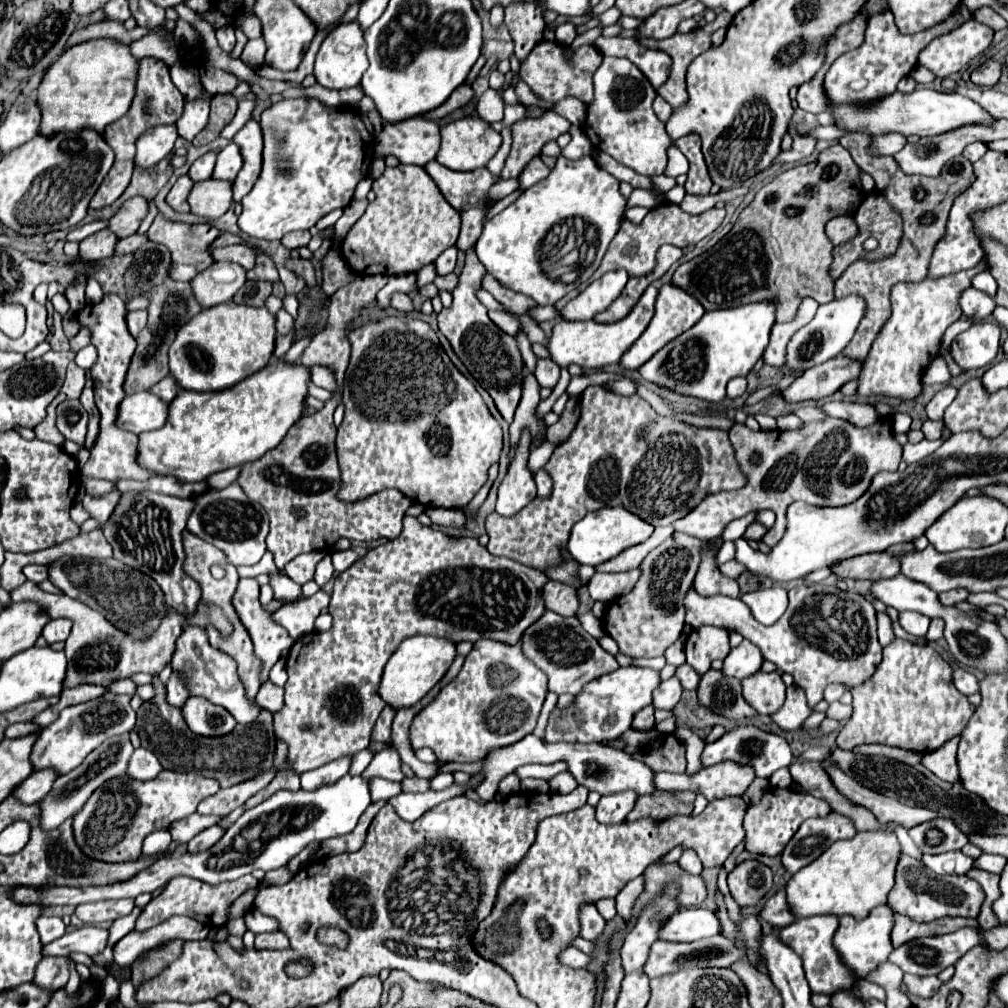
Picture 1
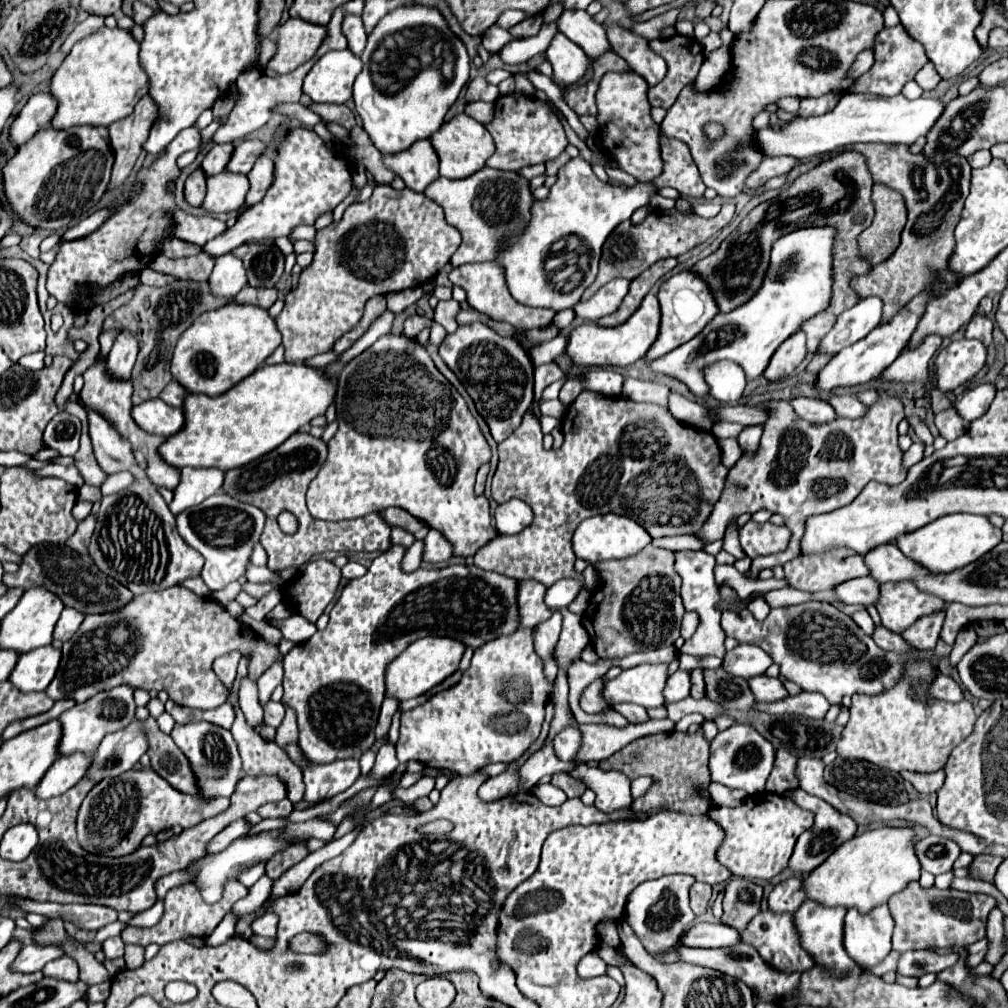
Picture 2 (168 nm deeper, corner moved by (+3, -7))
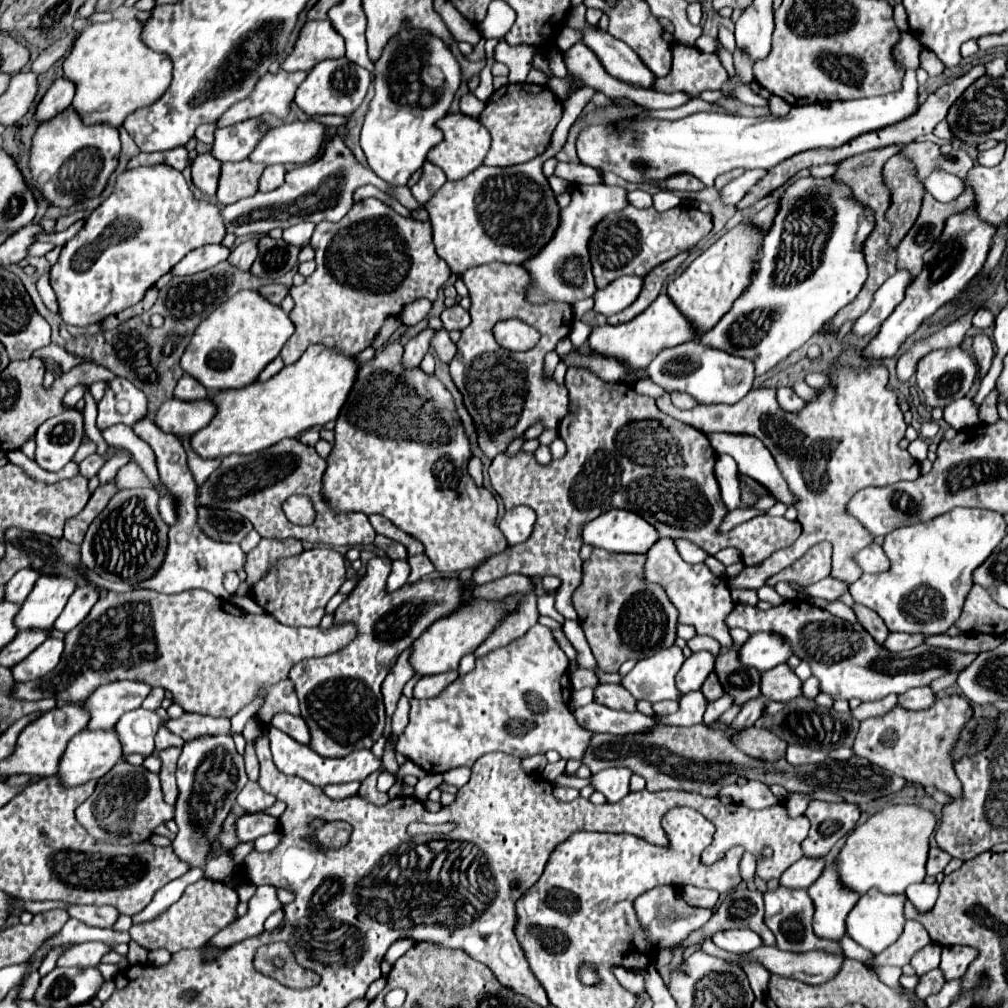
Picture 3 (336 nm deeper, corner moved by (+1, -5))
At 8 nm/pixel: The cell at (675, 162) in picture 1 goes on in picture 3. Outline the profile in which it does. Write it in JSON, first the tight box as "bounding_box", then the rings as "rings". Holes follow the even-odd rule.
{"bounding_box":[523,185,629,303],"rings":[[[577,185],[571,191],[571,205],[567,209],[561,209],[561,227],[557,235],[553,237],[553,243],[541,251],[541,255],[535,255],[529,259],[529,263],[523,263],[523,267],[531,273],[533,283],[529,287],[529,301],[541,303],[545,299],[557,299],[563,303],[577,303],[581,299],[595,295],[595,283],[593,273],[589,267],[589,235],[593,233],[593,227],[601,221],[601,217],[609,215],[609,211],[621,211],[629,203],[625,199],[627,191],[621,187],[611,185]]]}

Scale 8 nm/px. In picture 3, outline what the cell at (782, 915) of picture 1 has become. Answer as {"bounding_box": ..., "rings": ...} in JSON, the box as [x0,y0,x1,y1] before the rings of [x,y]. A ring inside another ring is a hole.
{"bounding_box":[779,857,825,889],"rings":[[[801,857],[781,875],[779,883],[789,889],[807,889],[819,879],[823,869],[825,869],[825,857],[815,857],[815,859]]]}

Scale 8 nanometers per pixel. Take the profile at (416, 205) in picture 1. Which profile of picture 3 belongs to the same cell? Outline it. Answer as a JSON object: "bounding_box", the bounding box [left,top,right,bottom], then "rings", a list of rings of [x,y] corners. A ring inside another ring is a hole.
{"bounding_box":[281,199,451,365],"rings":[[[379,199],[357,201],[351,211],[337,223],[319,223],[311,237],[311,247],[315,249],[317,271],[305,279],[301,287],[291,287],[289,291],[295,301],[295,309],[289,313],[291,321],[295,323],[295,333],[281,351],[285,365],[297,363],[297,359],[301,359],[305,349],[313,343],[337,347],[345,355],[361,353],[373,343],[387,317],[399,317],[407,303],[413,303],[421,297],[435,301],[439,289],[451,277],[449,265],[435,253],[431,223],[405,219]]]}

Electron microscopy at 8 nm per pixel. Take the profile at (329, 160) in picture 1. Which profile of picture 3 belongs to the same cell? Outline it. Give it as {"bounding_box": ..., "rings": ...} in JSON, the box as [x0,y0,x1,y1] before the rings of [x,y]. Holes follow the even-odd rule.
{"bounding_box":[171,245,229,277],"rings":[[[213,245],[213,247],[201,247],[201,249],[193,249],[189,255],[185,255],[173,269],[171,275],[175,277],[185,277],[185,275],[193,275],[205,269],[211,269],[213,265],[225,261],[229,257],[229,249],[223,245]]]}

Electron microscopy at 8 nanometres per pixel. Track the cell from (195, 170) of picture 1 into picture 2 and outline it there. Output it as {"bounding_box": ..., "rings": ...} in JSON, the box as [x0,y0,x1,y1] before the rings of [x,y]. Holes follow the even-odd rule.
{"bounding_box":[201,143,233,177],"rings":[[[223,143],[223,145],[213,145],[209,149],[209,153],[205,155],[203,163],[201,163],[201,169],[207,177],[213,177],[217,173],[221,173],[227,165],[227,159],[231,157],[231,149],[233,145],[231,143]]]}

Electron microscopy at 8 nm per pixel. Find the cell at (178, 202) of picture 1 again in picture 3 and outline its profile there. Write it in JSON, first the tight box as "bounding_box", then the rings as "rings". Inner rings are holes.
{"bounding_box":[191,153,221,195],"rings":[[[203,153],[195,157],[191,169],[193,169],[193,185],[207,195],[215,195],[217,181],[221,175],[221,161],[215,159],[211,153]]]}

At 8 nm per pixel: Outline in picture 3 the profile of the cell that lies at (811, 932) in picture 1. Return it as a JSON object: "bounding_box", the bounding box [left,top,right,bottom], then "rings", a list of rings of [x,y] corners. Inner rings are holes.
{"bounding_box":[809,863,859,941],"rings":[[[837,863],[825,867],[817,883],[809,887],[809,895],[815,903],[813,929],[819,937],[839,941],[845,935],[847,913],[859,901],[859,893],[847,889],[837,873]]]}

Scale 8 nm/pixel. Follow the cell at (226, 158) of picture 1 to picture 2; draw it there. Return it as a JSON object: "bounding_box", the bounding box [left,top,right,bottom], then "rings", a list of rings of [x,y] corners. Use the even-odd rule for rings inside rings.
{"bounding_box":[227,139,265,173],"rings":[[[247,139],[247,141],[237,141],[235,149],[231,153],[231,159],[227,163],[227,171],[231,173],[249,173],[255,159],[259,157],[259,153],[265,151],[265,143],[257,141],[257,139]]]}

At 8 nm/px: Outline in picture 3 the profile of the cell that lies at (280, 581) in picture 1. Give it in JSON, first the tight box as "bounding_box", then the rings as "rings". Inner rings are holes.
{"bounding_box":[133,417,245,599],"rings":[[[145,417],[141,423],[137,423],[137,427],[133,427],[133,431],[143,441],[147,441],[151,445],[151,449],[155,451],[161,485],[167,489],[169,495],[175,497],[175,503],[177,503],[177,523],[169,527],[169,533],[167,533],[169,545],[167,545],[165,559],[151,579],[145,579],[145,581],[137,583],[135,587],[151,589],[151,591],[167,593],[167,595],[183,593],[185,589],[207,589],[209,593],[215,593],[217,597],[227,599],[227,591],[223,587],[223,577],[229,571],[243,569],[245,553],[241,551],[241,547],[237,543],[215,541],[199,531],[201,527],[197,525],[197,483],[193,479],[193,473],[187,467],[185,449],[181,447],[181,439],[177,435],[161,431],[149,417]]]}

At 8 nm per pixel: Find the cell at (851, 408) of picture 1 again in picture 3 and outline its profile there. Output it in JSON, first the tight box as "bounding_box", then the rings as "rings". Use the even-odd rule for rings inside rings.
{"bounding_box":[777,387,805,411],"rings":[[[791,387],[777,389],[777,403],[783,411],[799,411],[805,405],[805,401],[801,397],[797,397]]]}

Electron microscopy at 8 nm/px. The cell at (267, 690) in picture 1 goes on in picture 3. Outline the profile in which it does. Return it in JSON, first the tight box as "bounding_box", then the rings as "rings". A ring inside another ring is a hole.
{"bounding_box":[273,713,311,745],"rings":[[[281,713],[273,717],[273,727],[287,733],[291,739],[295,739],[301,745],[309,745],[311,743],[311,733],[309,727],[305,723],[305,719],[301,715],[291,715],[291,713]]]}

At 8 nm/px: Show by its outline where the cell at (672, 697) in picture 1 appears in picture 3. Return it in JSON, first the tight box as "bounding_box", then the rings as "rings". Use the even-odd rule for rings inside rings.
{"bounding_box":[677,651,715,695],"rings":[[[699,651],[693,653],[681,667],[681,671],[677,673],[677,687],[679,691],[685,695],[689,691],[697,691],[703,681],[707,679],[707,675],[713,671],[715,667],[715,657],[709,651]]]}

